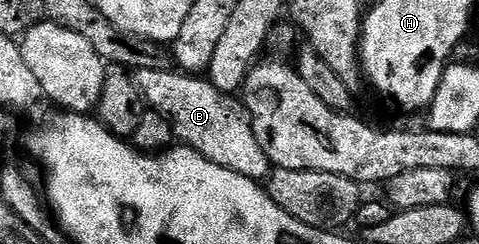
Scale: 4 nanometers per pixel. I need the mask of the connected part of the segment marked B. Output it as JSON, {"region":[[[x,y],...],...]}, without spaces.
{"region":[[[140,70],[135,83],[145,102],[170,123],[175,138],[196,149],[222,168],[232,169],[254,182],[269,178],[272,164],[259,147],[246,104],[237,96],[220,92],[207,78],[175,70]]]}

